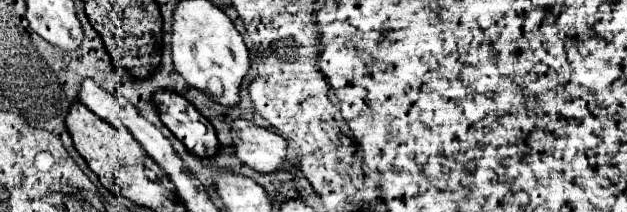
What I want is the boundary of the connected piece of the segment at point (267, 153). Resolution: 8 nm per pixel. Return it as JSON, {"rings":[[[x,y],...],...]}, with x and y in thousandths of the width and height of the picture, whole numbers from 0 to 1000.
{"rings":[[[380,557],[370,604],[370,651],[380,755],[408,811],[437,821],[456,774],[456,660],[427,604]]]}

